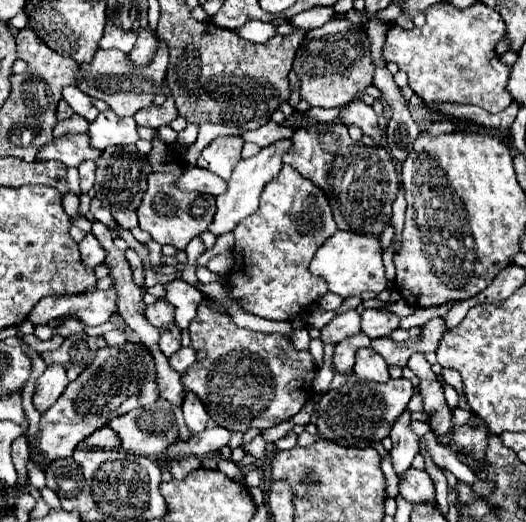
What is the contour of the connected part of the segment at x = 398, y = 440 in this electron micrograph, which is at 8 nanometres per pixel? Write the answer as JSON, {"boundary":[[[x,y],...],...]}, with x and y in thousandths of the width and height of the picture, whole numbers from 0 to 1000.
{"boundary":[[[766,789],[762,801],[755,801],[755,808],[747,812],[740,831],[747,843],[740,874],[755,916],[762,916],[762,908],[770,908],[770,900],[781,897],[785,874],[797,866],[797,835],[778,824],[778,808],[781,808],[778,789]]]}

